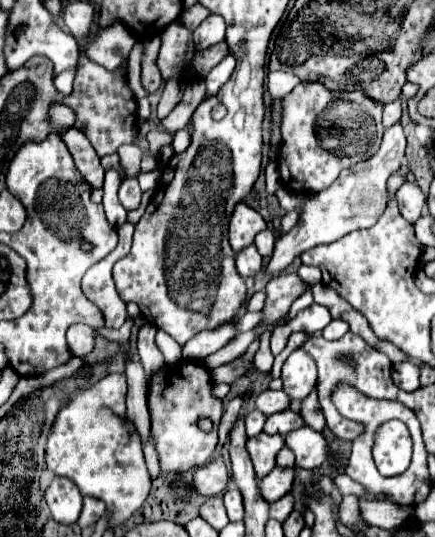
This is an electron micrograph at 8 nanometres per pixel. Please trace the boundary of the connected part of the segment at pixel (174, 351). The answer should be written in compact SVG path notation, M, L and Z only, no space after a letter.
M157 331L157 347L161 349L165 363L177 363L181 361L181 347L177 341L173 341L165 331Z

